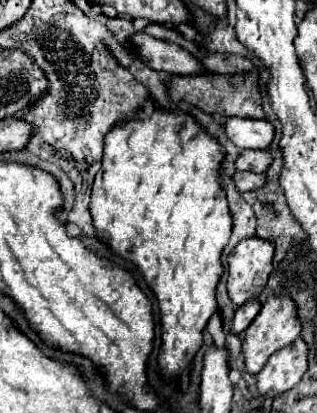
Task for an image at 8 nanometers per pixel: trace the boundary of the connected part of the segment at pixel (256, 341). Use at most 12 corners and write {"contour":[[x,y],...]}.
{"contour":[[271,295],[245,329],[249,373],[301,333],[295,301]]}

